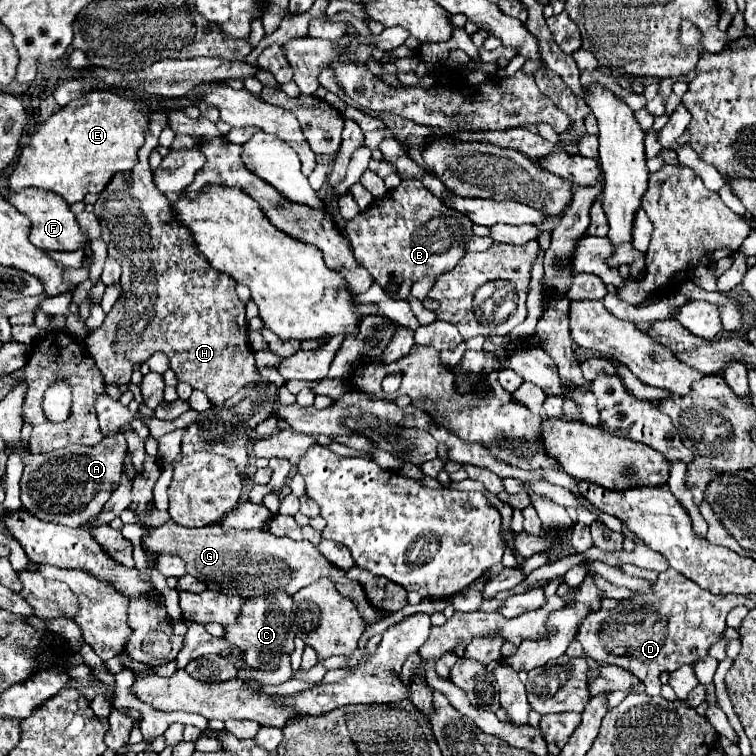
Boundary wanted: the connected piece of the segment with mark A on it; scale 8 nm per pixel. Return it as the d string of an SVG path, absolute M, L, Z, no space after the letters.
M123 433L103 437L97 445L67 445L59 451L27 455L21 477L21 505L41 521L83 527L97 519L101 507L119 487L127 441Z

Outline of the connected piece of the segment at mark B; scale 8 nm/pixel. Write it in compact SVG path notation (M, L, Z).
M405 179L397 189L373 201L367 211L357 213L357 217L347 223L345 233L349 239L351 231L351 251L357 263L383 287L391 277L401 283L405 279L437 279L451 271L465 255L465 245L473 237L471 227L469 217L447 209L421 181Z

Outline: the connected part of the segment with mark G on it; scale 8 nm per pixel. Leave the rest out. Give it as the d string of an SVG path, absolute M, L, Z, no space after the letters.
M169 519L165 525L157 527L151 535L143 539L143 547L159 555L163 553L179 555L185 561L189 575L197 577L199 581L205 581L211 591L239 593L243 599L273 591L287 591L289 595L295 595L299 589L319 581L321 577L327 577L343 597L351 599L357 605L367 625L379 621L379 613L375 613L375 609L367 605L363 589L359 589L359 583L347 581L341 569L331 569L327 561L319 557L317 547L311 545L309 541L275 537L269 529L231 531L231 533L223 533L223 529L215 529L215 525L203 529L189 529Z

